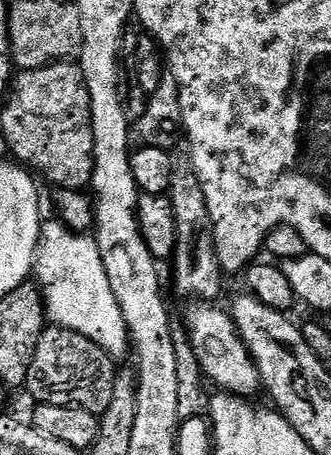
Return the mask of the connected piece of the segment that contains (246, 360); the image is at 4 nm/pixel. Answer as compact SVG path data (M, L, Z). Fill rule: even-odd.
M194 301L186 311L185 334L194 349L194 356L202 366L203 376L210 379L223 392L239 397L250 397L263 386L262 378L250 350L244 345L238 327L234 324L233 314L229 310L221 311L218 305L210 301Z

